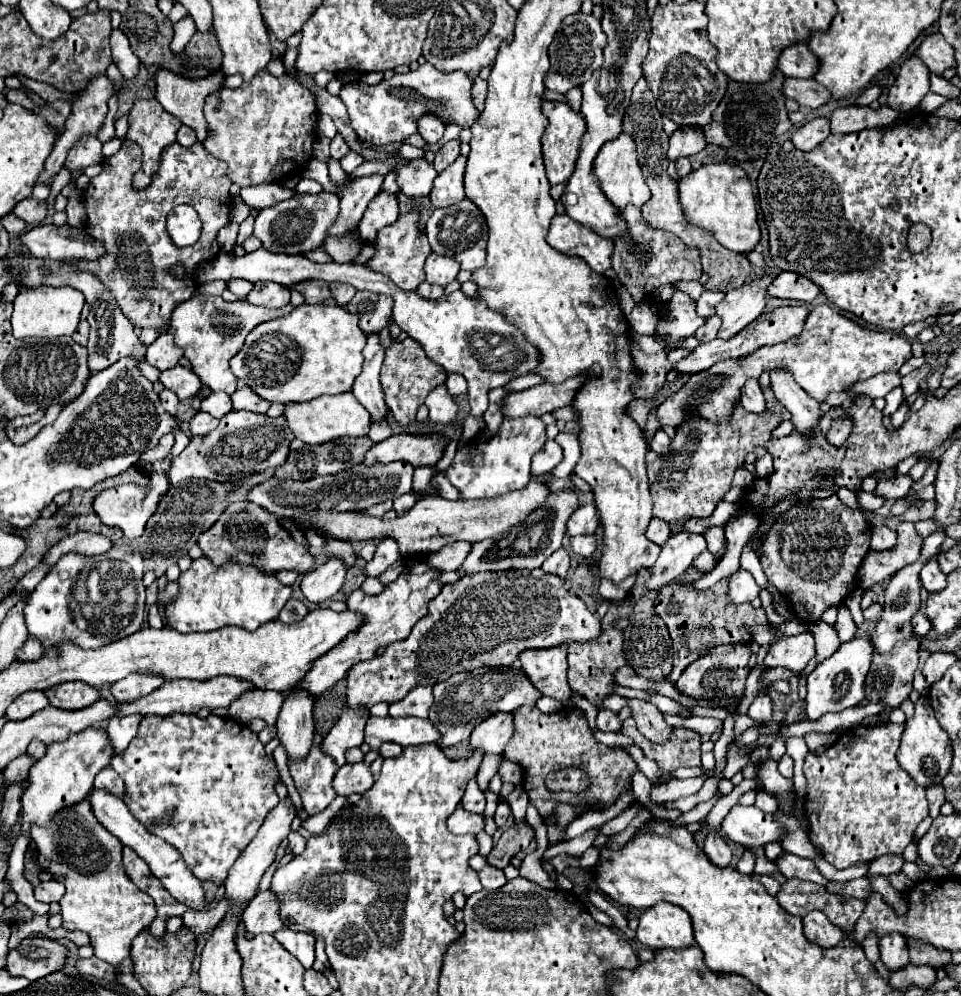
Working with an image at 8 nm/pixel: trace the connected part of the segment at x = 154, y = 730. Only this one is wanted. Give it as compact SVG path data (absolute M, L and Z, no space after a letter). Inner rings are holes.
M173 713L167 717L143 717L135 739L125 753L111 759L111 767L125 781L125 805L145 825L145 829L171 843L185 859L187 867L201 881L223 885L239 853L255 837L265 815L277 805L275 783L281 775L275 761L265 755L263 743L249 727L221 717L197 717Z

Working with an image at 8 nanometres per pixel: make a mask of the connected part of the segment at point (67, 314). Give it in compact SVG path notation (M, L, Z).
M39 287L39 289L21 289L13 301L15 311L11 317L13 337L61 337L73 335L80 322L81 309L85 297L73 287Z

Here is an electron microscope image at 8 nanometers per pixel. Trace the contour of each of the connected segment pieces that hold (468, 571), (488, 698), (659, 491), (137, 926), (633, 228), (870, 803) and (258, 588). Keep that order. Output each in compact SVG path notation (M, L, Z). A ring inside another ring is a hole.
M571 489L553 491L549 495L549 501L537 509L537 513L531 513L523 525L515 525L513 529L501 533L499 537L491 537L479 543L473 543L473 549L465 563L461 565L461 575L473 575L483 571L507 571L507 569L537 569L543 565L543 561L561 547L561 539L565 535L565 523L569 515L579 507L577 493Z
M505 667L505 669L473 669L473 671L461 671L451 675L447 681L433 685L433 709L429 711L429 721L437 725L437 731L441 733L441 741L435 741L439 749L447 749L457 745L463 739L469 739L471 731L491 717L497 711L515 711L523 705L535 705L541 693L533 689L533 683L529 677L525 677L523 669L517 667Z
M737 403L729 425L717 425L703 417L689 417L685 425L677 425L669 453L657 455L649 451L645 457L653 515L667 523L681 523L687 517L709 517L731 489L733 473L745 461L745 455L751 453L755 445L765 445L779 423L781 417L769 409L765 409L765 413L749 413Z
M89 799L79 801L73 809L65 809L53 825L33 825L31 839L37 843L41 857L45 857L45 861L53 861L53 865L45 865L43 871L51 873L53 879L63 883L67 889L59 901L63 927L69 931L85 931L91 939L91 947L95 949L95 957L111 965L119 965L129 957L131 941L155 919L153 899L125 873L125 865L121 861L121 841L117 841L117 837L113 837L93 817ZM75 863L93 863L95 867L91 867L89 873L79 873Z
M627 205L625 209L619 211L619 215L627 223L627 233L613 239L615 251L611 257L611 265L617 271L619 281L627 287L627 291L633 295L635 301L645 299L645 295L653 295L653 291L659 285L671 285L679 279L691 281L701 277L703 271L699 261L699 249L687 247L679 237L673 237L673 233L665 233L663 229L653 229L645 225L639 207Z
M879 723L857 725L847 729L829 749L821 755L809 753L805 759L807 801L805 815L811 829L811 843L823 849L825 859L837 869L847 869L855 863L871 863L881 855L901 855L913 838L917 826L929 814L925 789L919 787L897 763L899 739L903 725Z
M207 557L193 561L191 569L179 577L179 595L165 609L169 627L189 631L213 631L225 625L237 625L255 631L259 625L279 617L283 605L291 599L291 587L275 579L273 573L261 573L255 565L213 565Z

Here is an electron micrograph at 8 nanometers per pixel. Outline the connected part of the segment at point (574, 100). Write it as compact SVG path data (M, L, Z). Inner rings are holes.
M573 87L571 91L567 91L565 95L553 95L553 93L545 93L545 99L553 99L553 101L565 101L573 111L579 111L581 107L581 91L579 87Z

